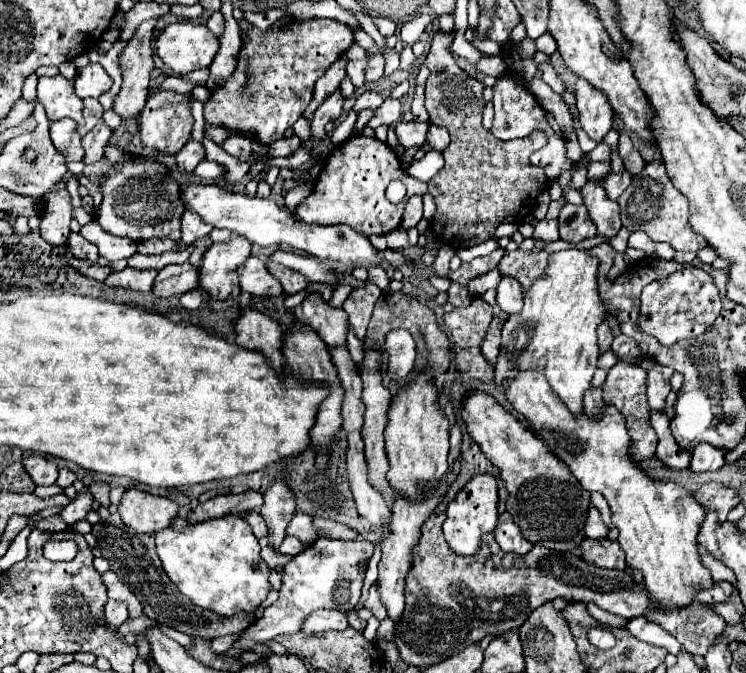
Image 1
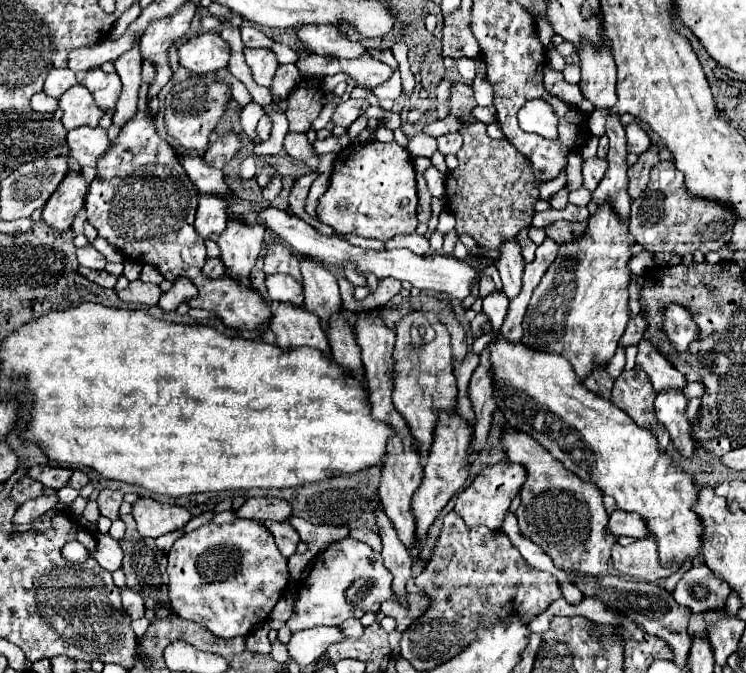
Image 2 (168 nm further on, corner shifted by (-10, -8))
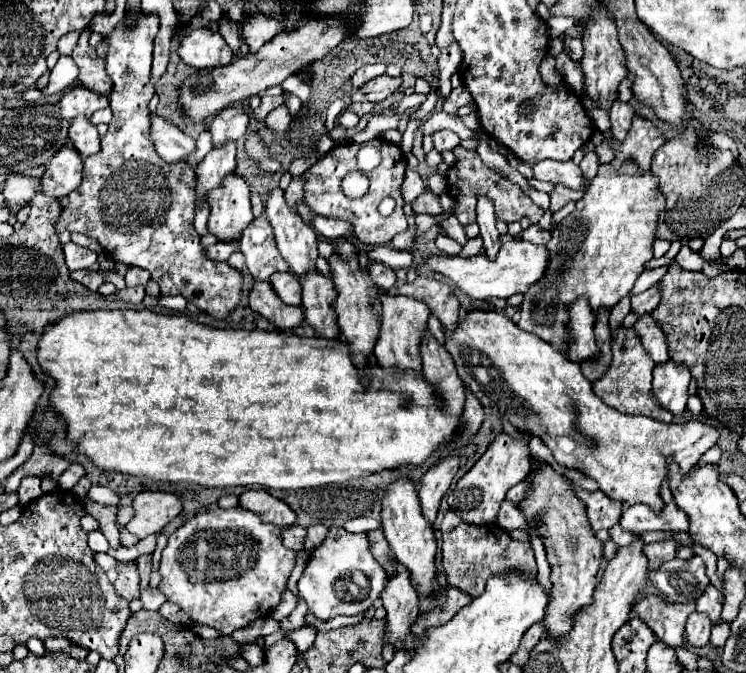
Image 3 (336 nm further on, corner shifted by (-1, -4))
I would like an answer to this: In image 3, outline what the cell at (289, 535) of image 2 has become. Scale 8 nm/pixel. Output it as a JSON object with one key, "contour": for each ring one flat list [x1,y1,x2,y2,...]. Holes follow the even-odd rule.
{"contour":[[298,524,282,530,282,544,286,548,292,548,292,550,302,550,302,542,304,542,304,536,306,536,306,530]]}

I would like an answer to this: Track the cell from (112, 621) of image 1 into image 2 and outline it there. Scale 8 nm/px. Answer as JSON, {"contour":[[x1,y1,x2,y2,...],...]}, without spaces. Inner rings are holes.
{"contour":[[123,588,121,590,121,600,123,600,123,610,135,620,141,618,145,614,145,606,143,606,143,598,131,590,131,588]]}

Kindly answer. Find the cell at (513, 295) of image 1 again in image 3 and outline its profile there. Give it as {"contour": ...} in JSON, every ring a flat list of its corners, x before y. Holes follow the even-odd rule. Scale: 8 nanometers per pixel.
{"contour":[[478,198,476,214,478,214,476,222,480,226,480,236,484,240,484,254,486,254,486,258,496,258,502,242,500,242,500,232,496,230,496,218,494,218,492,202,488,198]]}

